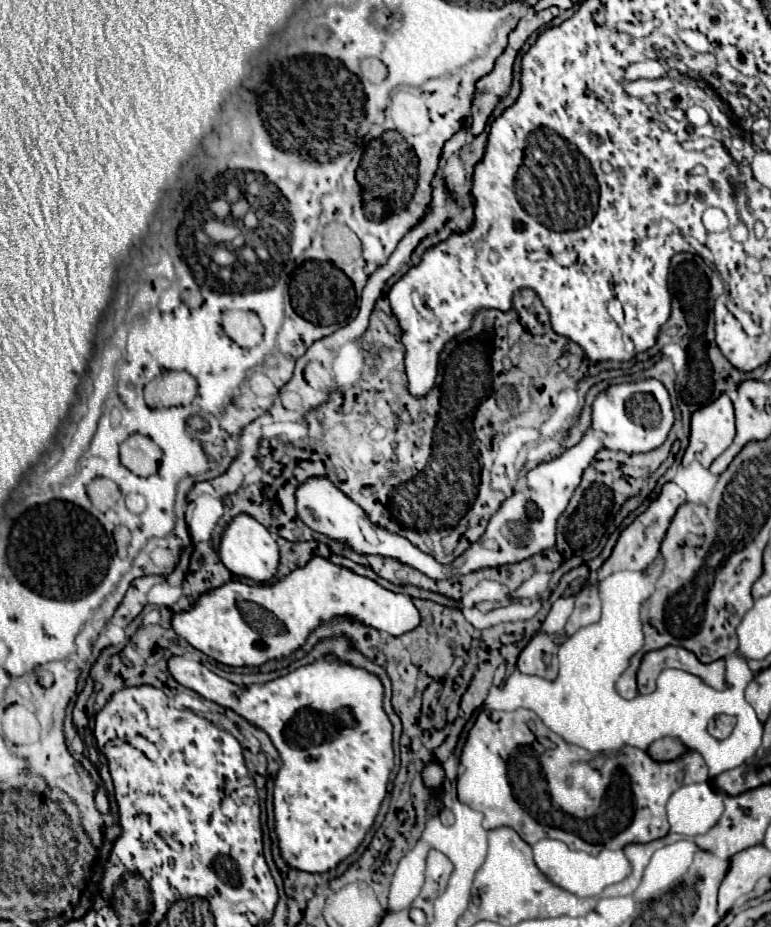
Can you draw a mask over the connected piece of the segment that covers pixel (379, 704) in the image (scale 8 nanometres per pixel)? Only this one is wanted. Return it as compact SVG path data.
M326 654L308 666L300 666L272 682L252 684L246 688L220 678L204 664L186 660L184 656L170 658L170 674L176 682L198 692L202 698L224 708L232 708L272 738L284 762L274 782L274 816L280 852L288 866L306 872L332 870L358 848L374 824L394 768L392 722L384 712L384 686L376 674L352 666L350 662L342 662L332 654Z

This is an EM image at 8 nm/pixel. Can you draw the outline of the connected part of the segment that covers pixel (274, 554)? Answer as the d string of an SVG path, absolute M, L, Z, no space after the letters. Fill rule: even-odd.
M238 514L230 520L222 534L220 542L220 560L222 564L236 576L246 576L256 582L266 582L276 574L278 564L278 544L268 532L266 526L262 526L258 520L254 520L248 514Z

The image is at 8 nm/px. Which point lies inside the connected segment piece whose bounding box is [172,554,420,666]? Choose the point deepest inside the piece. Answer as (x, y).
(237, 624)

